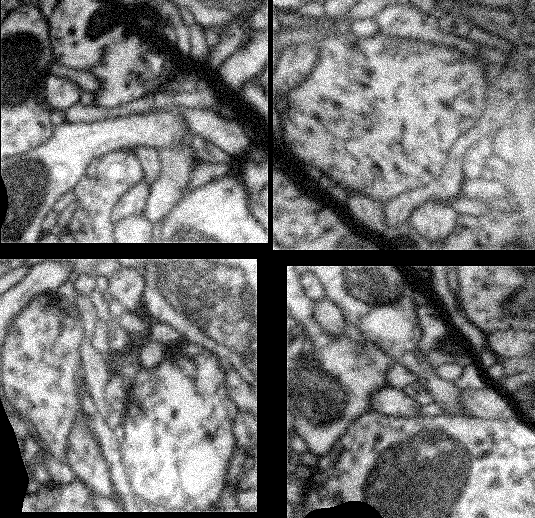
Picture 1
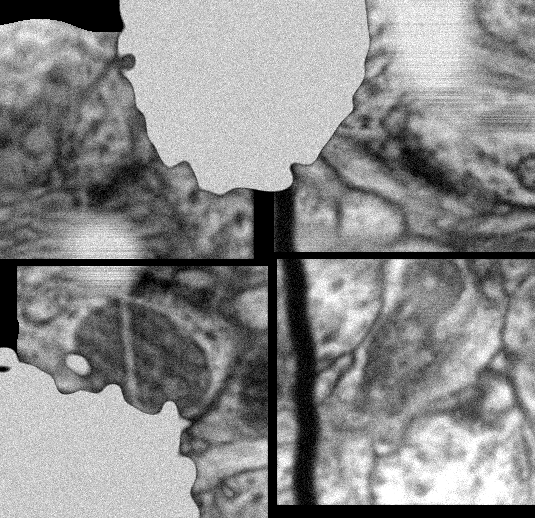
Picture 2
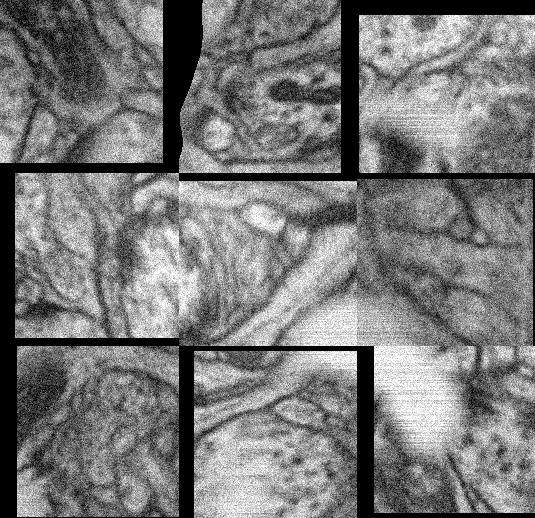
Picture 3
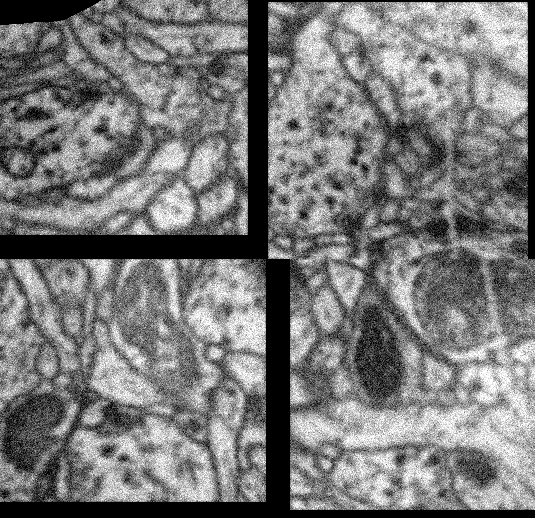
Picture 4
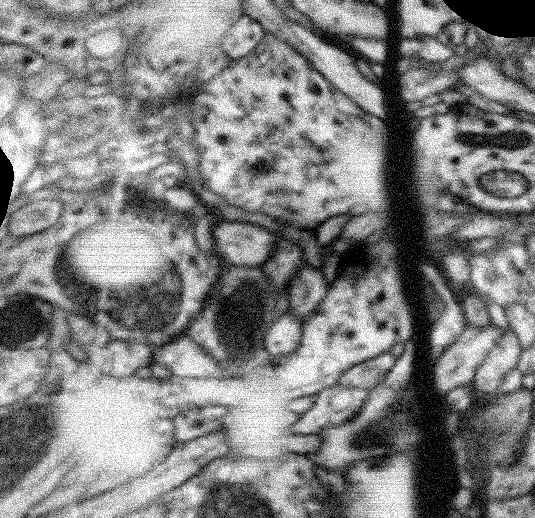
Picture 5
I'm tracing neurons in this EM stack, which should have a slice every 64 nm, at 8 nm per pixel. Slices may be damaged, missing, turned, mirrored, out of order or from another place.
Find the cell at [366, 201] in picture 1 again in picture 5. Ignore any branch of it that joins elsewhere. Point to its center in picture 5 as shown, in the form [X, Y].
[309, 288]

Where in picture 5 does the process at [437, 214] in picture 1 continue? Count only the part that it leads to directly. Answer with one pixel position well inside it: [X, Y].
[239, 244]

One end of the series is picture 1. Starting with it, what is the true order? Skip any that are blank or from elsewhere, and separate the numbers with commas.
1, 3, 5, 2, 4

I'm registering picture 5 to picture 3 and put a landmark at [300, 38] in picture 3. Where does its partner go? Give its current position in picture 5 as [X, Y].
[533, 92]

